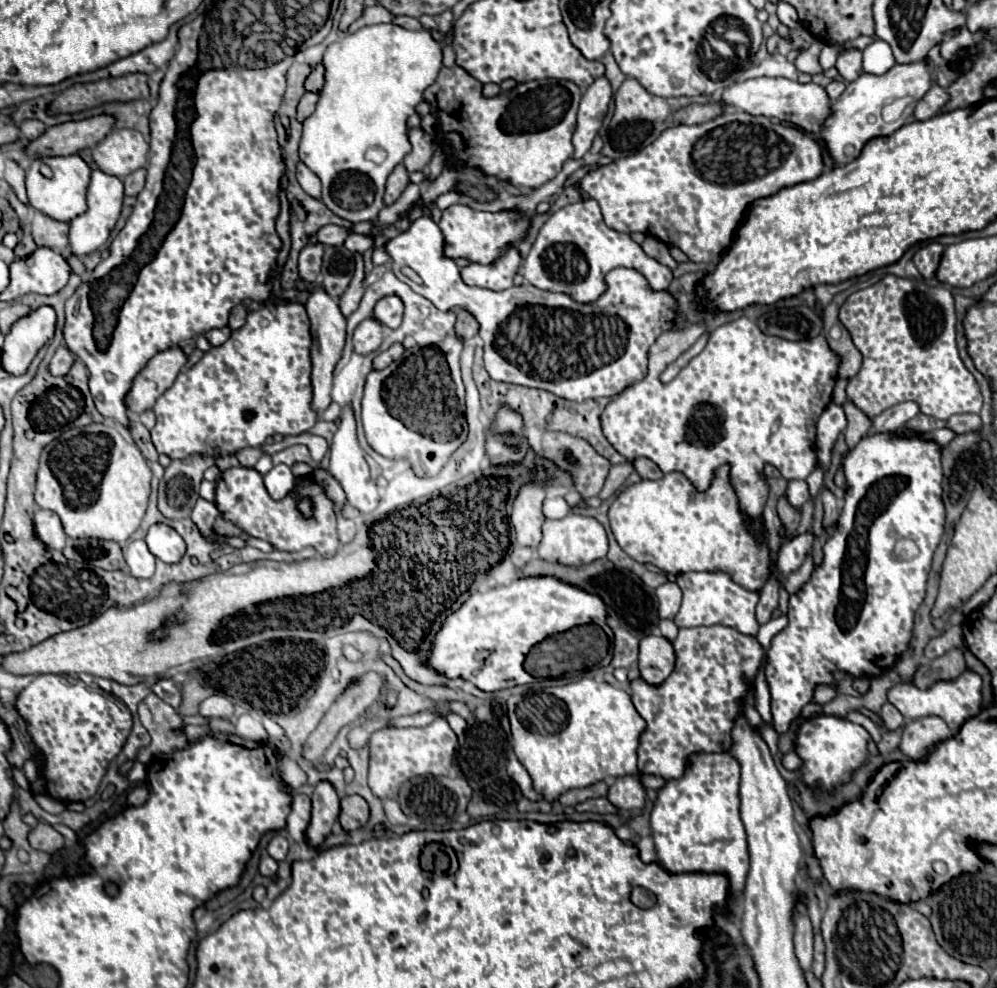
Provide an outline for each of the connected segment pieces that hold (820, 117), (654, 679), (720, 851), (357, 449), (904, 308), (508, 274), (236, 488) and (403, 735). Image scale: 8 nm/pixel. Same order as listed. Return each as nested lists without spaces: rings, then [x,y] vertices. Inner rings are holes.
[[[753,78],[745,82],[737,82],[727,88],[721,96],[721,106],[737,106],[751,116],[767,116],[779,118],[781,122],[789,122],[805,132],[819,134],[823,128],[823,120],[829,116],[829,96],[825,88],[809,82],[793,82],[787,78]]]
[[[645,636],[639,650],[641,678],[649,684],[661,684],[675,666],[673,644],[663,636]]]
[[[729,752],[723,754],[695,754],[689,760],[689,766],[681,780],[669,780],[653,806],[651,812],[651,830],[653,840],[659,856],[659,864],[669,874],[683,874],[683,872],[705,872],[705,874],[725,874],[729,878],[729,896],[727,896],[727,908],[723,914],[727,916],[727,922],[737,922],[735,906],[743,894],[745,878],[749,872],[749,852],[745,842],[745,828],[739,816],[739,762],[729,756]]]
[[[351,406],[343,408],[343,412],[341,412],[341,424],[339,424],[339,430],[335,432],[335,438],[333,438],[333,444],[331,444],[331,466],[329,466],[329,472],[339,480],[339,484],[345,490],[347,502],[353,508],[357,508],[363,514],[373,512],[377,508],[377,504],[379,504],[379,488],[369,478],[369,466],[365,462],[365,452],[361,450],[361,446],[357,442],[355,416],[353,416]]]
[[[889,274],[881,282],[853,292],[839,308],[839,320],[863,354],[861,370],[849,378],[847,400],[867,418],[907,400],[917,402],[919,412],[935,420],[967,412],[979,414],[981,392],[957,352],[955,306],[947,288]]]
[[[507,246],[505,254],[495,262],[487,266],[483,264],[465,266],[461,268],[461,276],[467,286],[477,286],[487,290],[505,290],[513,286],[513,276],[517,274],[519,266],[521,266],[521,254],[517,246]]]
[[[229,468],[221,472],[217,486],[215,486],[215,506],[219,508],[221,516],[229,522],[233,522],[237,528],[241,528],[247,536],[261,538],[271,542],[277,550],[295,552],[304,547],[313,546],[321,556],[333,556],[339,548],[337,538],[337,516],[333,512],[333,504],[323,494],[323,486],[315,482],[315,478],[303,478],[297,480],[293,490],[281,498],[273,500],[263,484],[263,476],[255,468]],[[307,498],[313,504],[313,514],[309,518],[303,518],[303,514],[297,510],[297,500]]]
[[[437,718],[433,724],[423,728],[379,730],[369,740],[369,788],[377,798],[397,798],[399,786],[415,776],[447,776],[453,764],[455,748],[457,736],[443,718]]]

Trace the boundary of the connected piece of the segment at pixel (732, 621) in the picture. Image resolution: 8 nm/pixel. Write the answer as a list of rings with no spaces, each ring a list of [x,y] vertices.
[[[687,572],[677,576],[677,584],[683,590],[683,604],[679,614],[675,616],[675,624],[679,628],[685,626],[713,626],[723,624],[731,626],[743,634],[755,636],[759,624],[755,620],[755,606],[759,602],[757,592],[749,592],[735,584],[725,572]]]

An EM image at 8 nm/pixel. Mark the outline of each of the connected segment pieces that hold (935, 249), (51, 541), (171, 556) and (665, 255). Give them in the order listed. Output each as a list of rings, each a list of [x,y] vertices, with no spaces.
[[[931,242],[927,246],[923,246],[915,256],[913,256],[913,262],[919,270],[919,274],[923,278],[933,278],[935,276],[935,270],[939,266],[939,258],[943,254],[943,244],[939,242]]]
[[[39,508],[35,512],[35,532],[37,532],[39,540],[47,544],[47,548],[63,550],[67,536],[65,536],[63,524],[59,522],[59,516],[55,512]]]
[[[153,524],[145,538],[149,550],[153,556],[157,556],[163,562],[179,562],[185,554],[185,542],[183,538],[167,524]]]
[[[647,236],[645,242],[641,244],[641,248],[643,248],[643,252],[645,252],[647,256],[655,258],[657,262],[661,262],[661,264],[665,264],[665,266],[669,266],[669,268],[675,268],[675,266],[677,266],[677,262],[675,262],[675,260],[671,258],[671,254],[669,254],[669,248],[667,248],[663,242],[659,242],[657,238]]]

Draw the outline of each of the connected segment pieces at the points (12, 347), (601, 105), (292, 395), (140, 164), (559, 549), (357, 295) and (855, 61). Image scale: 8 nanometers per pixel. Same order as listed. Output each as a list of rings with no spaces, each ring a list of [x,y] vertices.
[[[41,306],[13,324],[11,332],[5,336],[5,344],[1,346],[1,362],[9,374],[21,376],[27,372],[39,348],[53,338],[55,320],[57,316],[53,308]]]
[[[605,76],[597,78],[583,94],[583,100],[579,104],[579,114],[577,114],[577,128],[573,134],[573,146],[575,146],[575,154],[573,158],[583,158],[589,148],[591,142],[595,138],[595,134],[601,128],[603,116],[607,114],[609,102],[611,102],[611,84]]]
[[[267,302],[267,306],[251,312],[247,316],[247,322],[241,328],[233,330],[231,336],[221,346],[213,346],[209,352],[205,352],[205,356],[195,366],[179,372],[173,386],[165,390],[161,398],[157,400],[157,404],[153,406],[153,412],[157,416],[157,424],[151,430],[151,442],[159,454],[167,454],[169,458],[187,458],[191,454],[207,454],[207,456],[217,458],[221,454],[235,454],[237,450],[247,448],[247,446],[257,448],[269,436],[275,436],[275,434],[295,436],[301,432],[309,432],[309,428],[315,426],[319,414],[311,410],[311,332],[309,332],[309,316],[305,312],[305,306],[301,302]]]
[[[115,128],[93,148],[93,160],[105,174],[125,178],[127,174],[147,166],[149,144],[141,132],[129,128]]]
[[[571,512],[561,520],[545,520],[543,538],[541,544],[537,546],[537,554],[547,562],[559,562],[565,566],[583,566],[607,554],[607,534],[605,528],[595,518]]]
[[[355,254],[355,262],[357,262],[355,264],[355,276],[353,276],[349,288],[339,298],[339,308],[341,308],[345,318],[347,318],[347,314],[357,310],[357,306],[359,306],[359,302],[363,298],[363,290],[365,290],[365,286],[363,286],[365,272],[363,272],[363,258],[361,258],[361,254]]]
[[[845,50],[839,54],[837,58],[837,66],[839,74],[851,82],[855,78],[859,78],[863,74],[863,68],[861,68],[861,52],[859,50]]]

